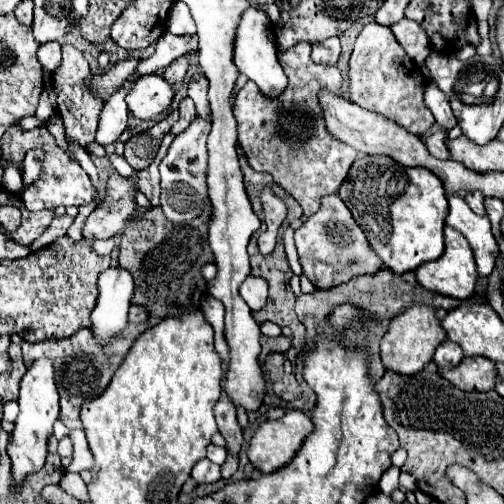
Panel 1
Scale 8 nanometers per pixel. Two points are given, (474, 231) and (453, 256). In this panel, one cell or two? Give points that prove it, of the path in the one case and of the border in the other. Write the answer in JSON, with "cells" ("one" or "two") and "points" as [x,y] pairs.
{"cells":"two","points":[[445,225],[455,228],[458,232],[461,232],[466,237],[466,240],[468,240],[470,246],[472,247],[479,276]]}

